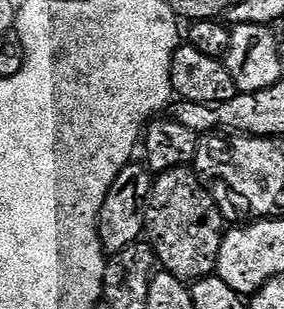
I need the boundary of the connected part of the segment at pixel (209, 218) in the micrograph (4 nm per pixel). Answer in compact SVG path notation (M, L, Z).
M194 169L167 170L152 181L145 238L166 273L188 284L214 275L224 233L223 213Z

